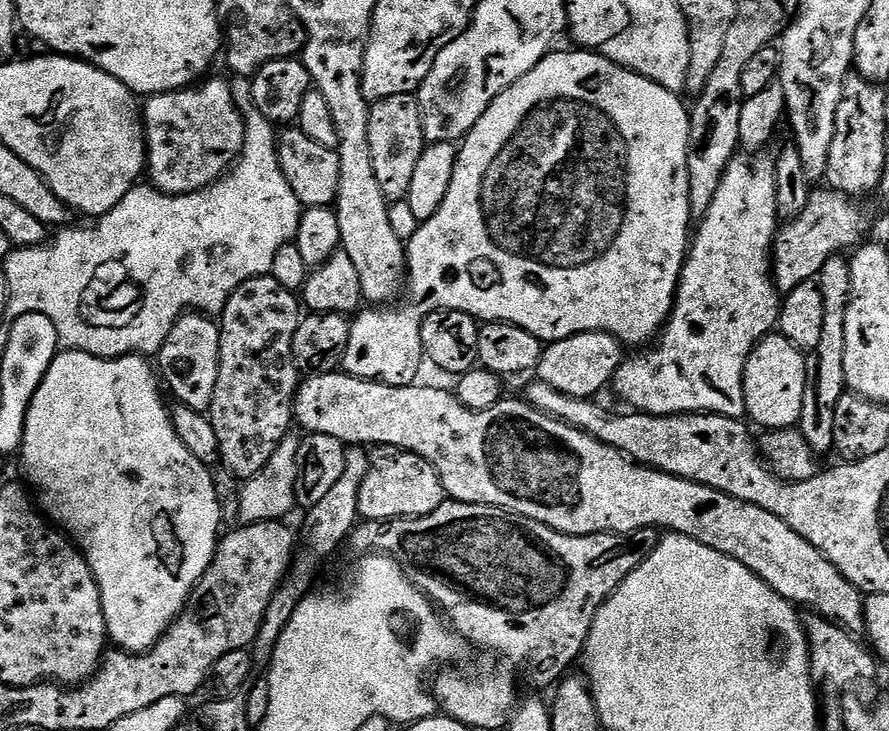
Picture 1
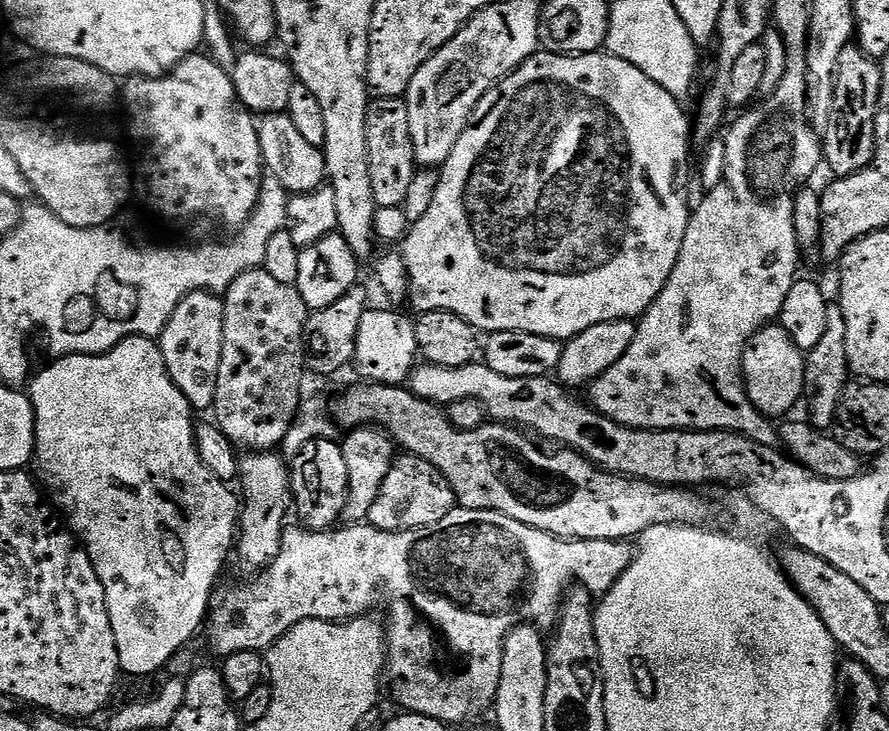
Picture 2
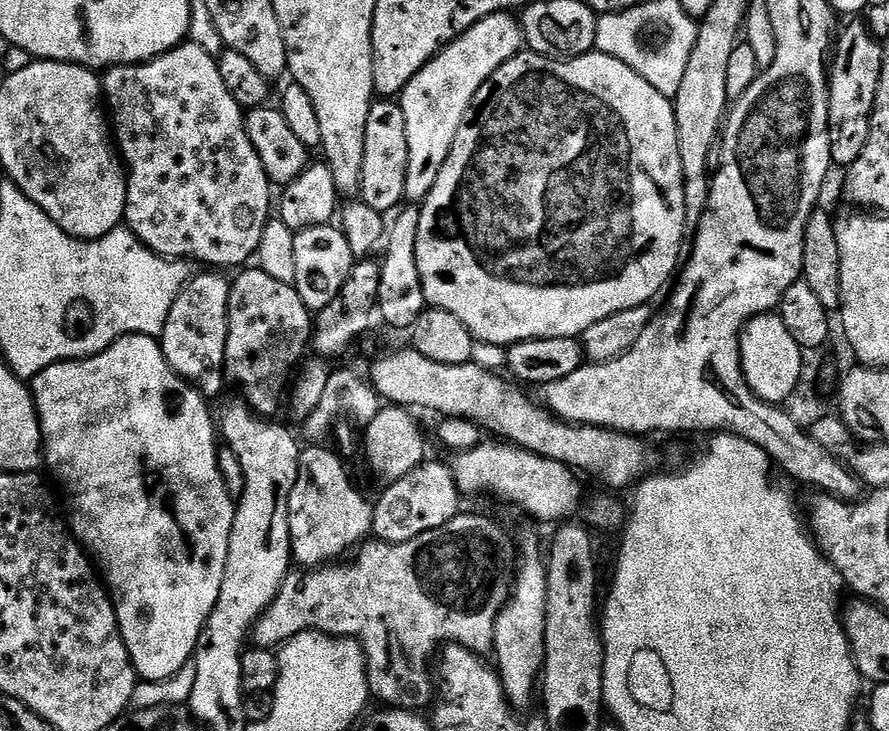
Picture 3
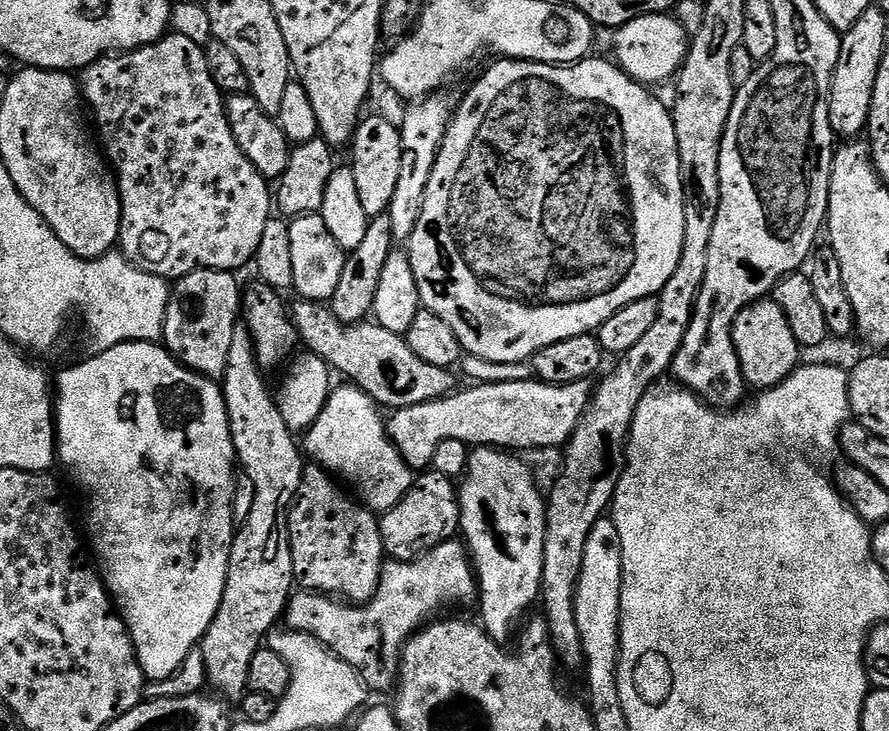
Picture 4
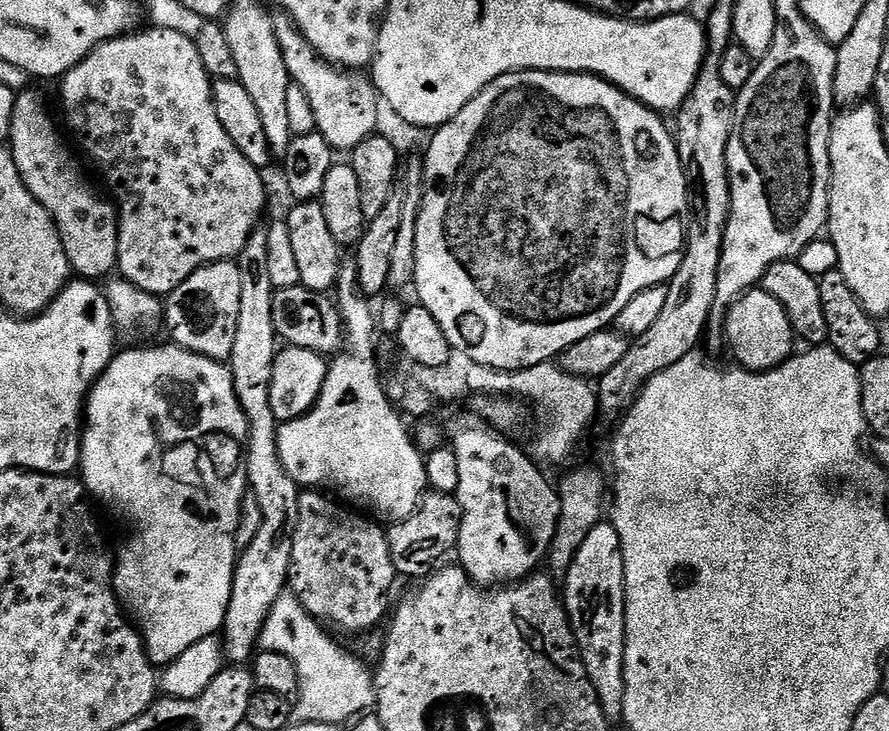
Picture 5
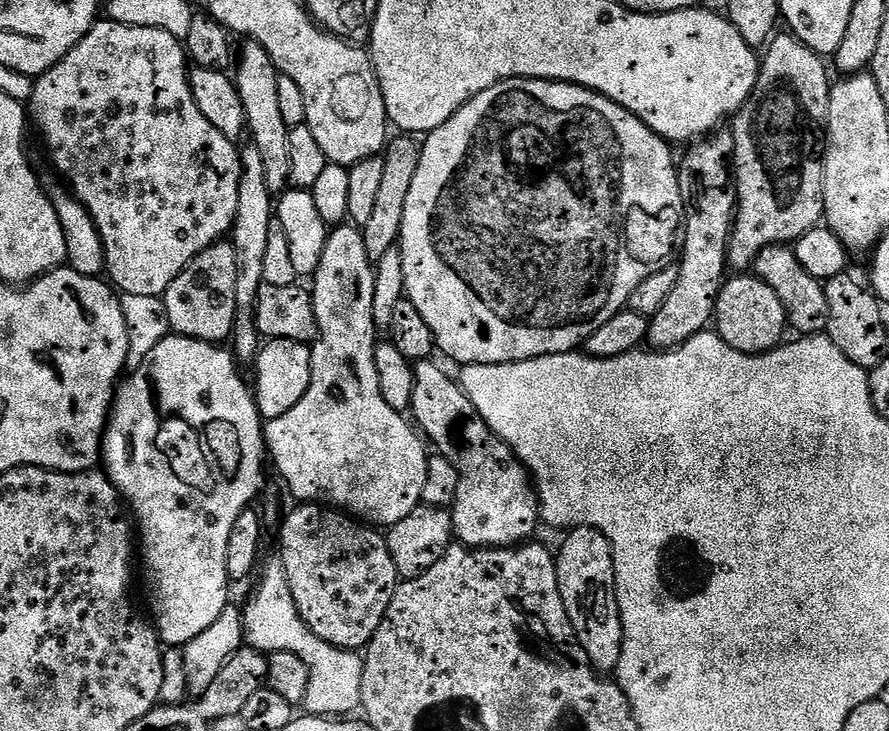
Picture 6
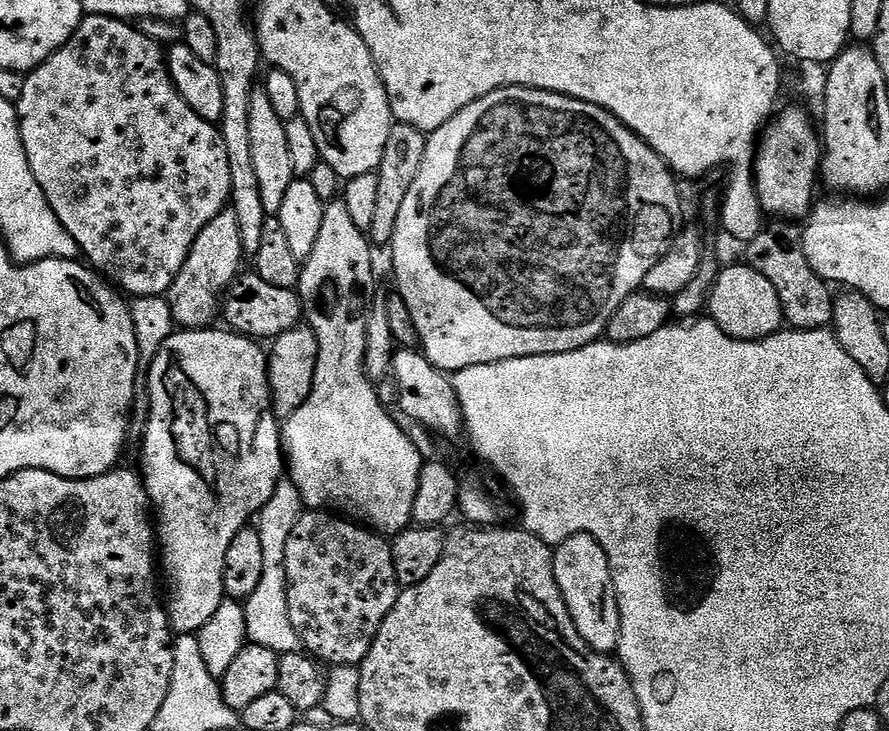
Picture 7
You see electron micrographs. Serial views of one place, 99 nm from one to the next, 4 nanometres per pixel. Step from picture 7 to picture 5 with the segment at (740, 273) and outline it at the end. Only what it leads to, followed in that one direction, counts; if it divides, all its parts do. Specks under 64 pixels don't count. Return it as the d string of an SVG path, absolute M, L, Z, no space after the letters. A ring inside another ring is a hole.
M760 286L745 292L733 302L724 320L724 336L726 344L728 340L732 347L732 356L736 359L733 361L749 372L768 372L786 363L794 355L792 347L798 344L798 337L790 326L790 318L786 318L786 310L782 310L776 299Z

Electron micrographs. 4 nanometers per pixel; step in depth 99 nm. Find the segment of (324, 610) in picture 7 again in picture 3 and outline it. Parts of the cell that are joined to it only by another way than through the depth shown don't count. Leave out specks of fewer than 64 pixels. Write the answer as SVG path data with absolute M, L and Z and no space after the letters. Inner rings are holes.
M326 446L308 447L300 453L298 478L294 490L290 490L288 503L292 558L304 570L343 561L349 553L359 549L372 536L373 510L370 500L352 485L347 466L335 451L322 448Z

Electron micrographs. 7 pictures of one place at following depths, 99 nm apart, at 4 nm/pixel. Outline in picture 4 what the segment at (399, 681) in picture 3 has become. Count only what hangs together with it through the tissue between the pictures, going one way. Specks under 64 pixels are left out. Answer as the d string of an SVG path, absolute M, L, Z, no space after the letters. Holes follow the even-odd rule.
M453 538L434 546L417 560L389 559L380 575L375 596L369 598L366 604L345 602L343 599L319 592L297 591L288 601L286 621L288 620L287 627L291 631L305 632L308 636L313 636L336 653L338 658L342 658L342 662L361 673L365 689L369 693L391 693L400 679L400 661L404 655L405 644L429 621L439 617L443 608L452 608L455 604L464 608L467 604L475 605L477 600L478 581L470 553L459 539Z

